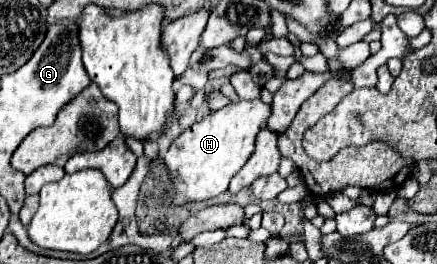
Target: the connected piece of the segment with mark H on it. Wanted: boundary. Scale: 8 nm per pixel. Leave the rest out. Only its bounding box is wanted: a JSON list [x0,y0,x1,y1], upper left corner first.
[163,99,271,207]

